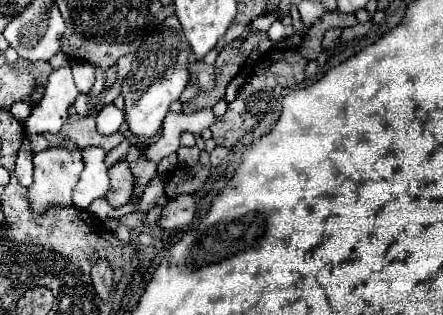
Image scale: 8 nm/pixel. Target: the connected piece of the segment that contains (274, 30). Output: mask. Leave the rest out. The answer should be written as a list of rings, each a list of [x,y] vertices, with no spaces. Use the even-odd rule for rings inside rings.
[[[275,21],[275,23],[269,27],[269,31],[267,31],[267,37],[269,37],[273,43],[277,43],[277,41],[289,37],[289,35],[293,35],[293,27],[283,27],[281,21]]]

